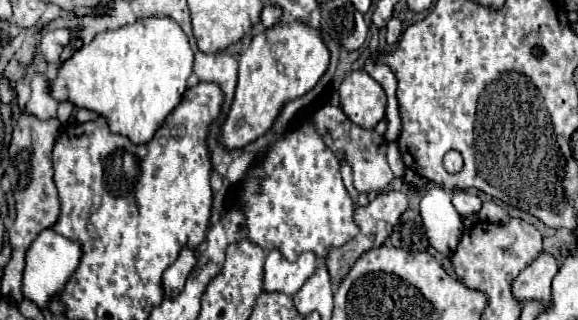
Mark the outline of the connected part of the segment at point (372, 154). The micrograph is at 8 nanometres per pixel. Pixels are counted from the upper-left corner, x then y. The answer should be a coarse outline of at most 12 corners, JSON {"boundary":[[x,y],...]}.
{"boundary":[[326,104],[310,120],[352,166],[358,194],[380,192],[394,174],[384,136]]}

